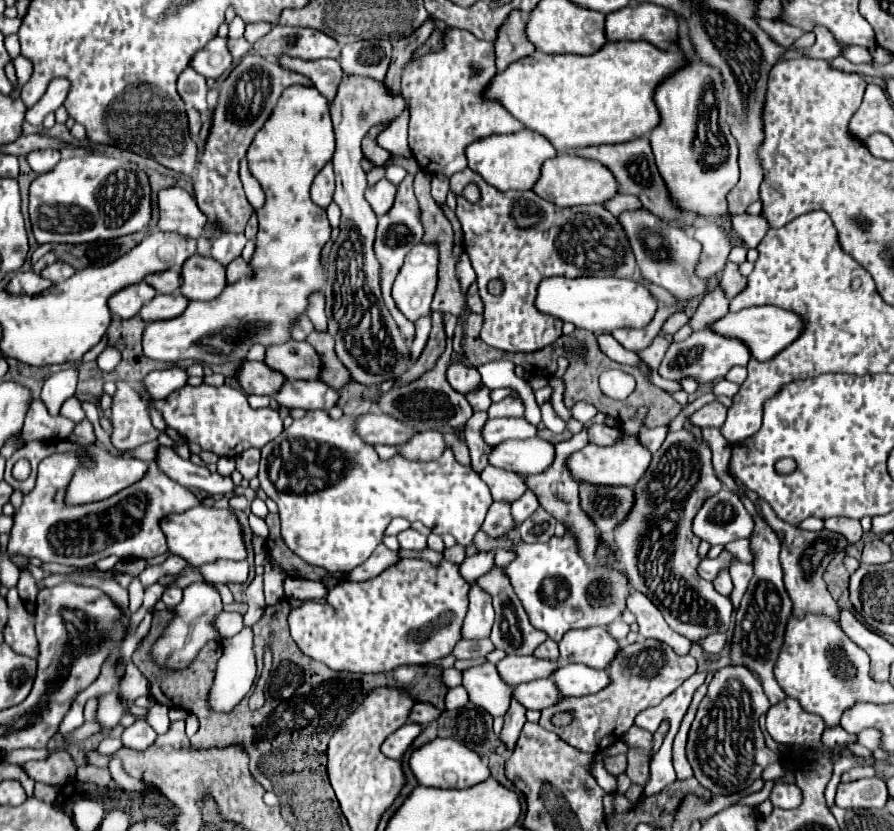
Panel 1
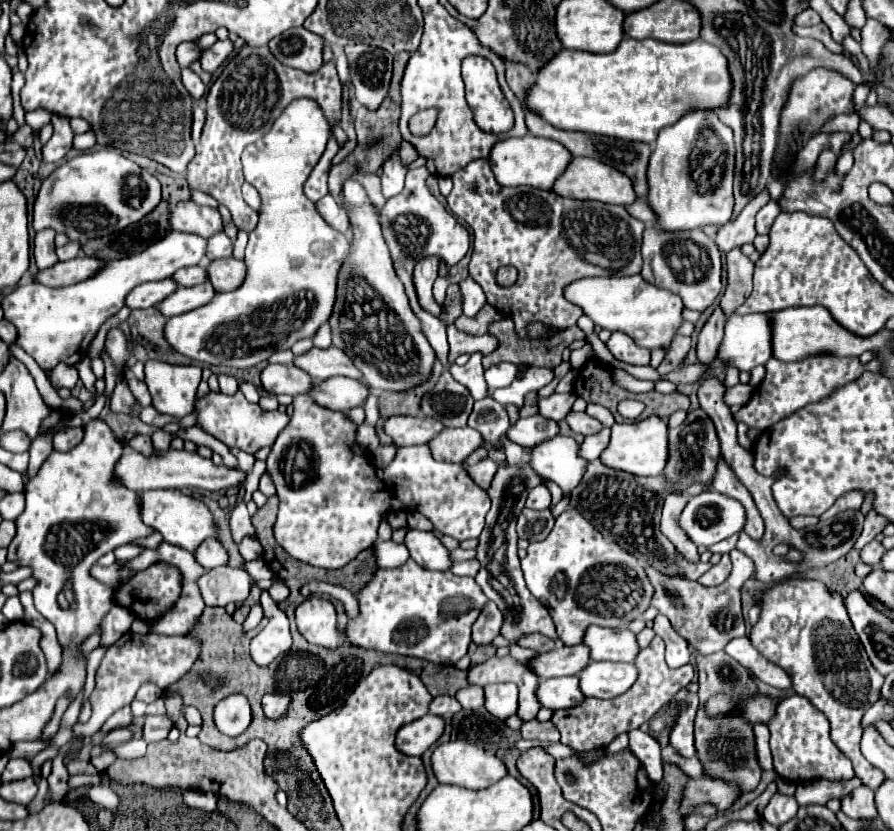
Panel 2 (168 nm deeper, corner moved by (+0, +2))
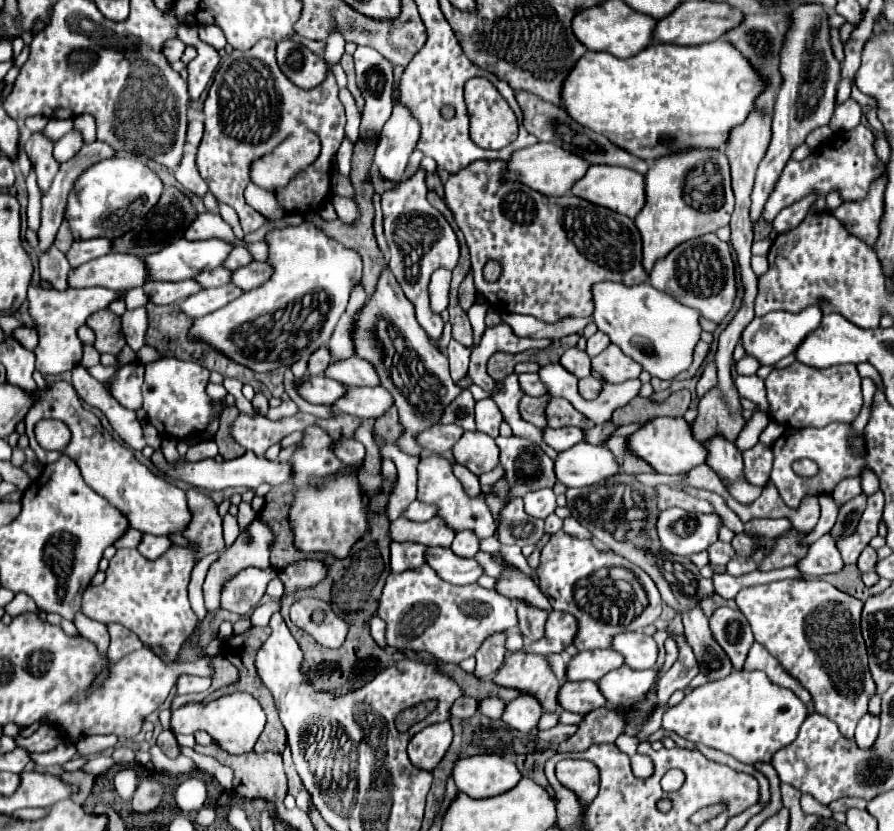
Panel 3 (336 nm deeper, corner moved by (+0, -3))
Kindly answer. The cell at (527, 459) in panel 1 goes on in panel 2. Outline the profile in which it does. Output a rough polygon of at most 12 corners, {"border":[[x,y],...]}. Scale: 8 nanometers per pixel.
{"border":[[554,436],[526,452],[542,478],[572,490],[586,470],[578,442]]}

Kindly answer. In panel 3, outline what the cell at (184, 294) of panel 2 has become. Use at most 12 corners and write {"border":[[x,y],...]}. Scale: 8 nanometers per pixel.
{"border":[[234,283],[202,289],[180,307],[198,319],[238,299],[244,291]]}

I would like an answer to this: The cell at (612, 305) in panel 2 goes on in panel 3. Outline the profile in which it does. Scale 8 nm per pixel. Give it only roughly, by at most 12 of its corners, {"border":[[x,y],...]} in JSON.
{"border":[[648,281],[594,285],[594,321],[652,377],[692,365],[700,311]]}

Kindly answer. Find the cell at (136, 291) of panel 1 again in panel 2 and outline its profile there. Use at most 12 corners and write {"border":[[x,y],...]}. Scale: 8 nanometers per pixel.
{"border":[[168,280],[146,282],[126,296],[130,310],[152,308],[178,286]]}

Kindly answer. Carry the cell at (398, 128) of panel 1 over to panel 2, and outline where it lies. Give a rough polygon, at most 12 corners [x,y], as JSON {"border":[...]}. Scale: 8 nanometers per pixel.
{"border":[[310,98],[246,146],[262,206],[240,288],[164,340],[250,368],[330,318],[348,240],[304,182],[330,124]]}

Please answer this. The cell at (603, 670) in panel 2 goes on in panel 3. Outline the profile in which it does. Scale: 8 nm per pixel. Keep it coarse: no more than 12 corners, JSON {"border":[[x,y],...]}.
{"border":[[620,667],[598,685],[614,705],[644,697],[656,669]]}

